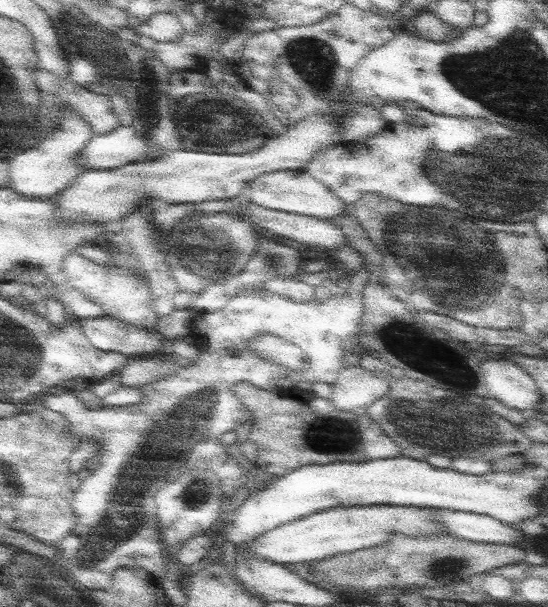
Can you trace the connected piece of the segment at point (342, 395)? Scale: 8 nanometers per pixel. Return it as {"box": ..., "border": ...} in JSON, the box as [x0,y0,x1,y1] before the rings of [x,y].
{"box":[333,364,390,414],"border":[[[359,364],[345,367],[333,382],[333,405],[357,414],[389,392],[390,378],[361,368]]]}

